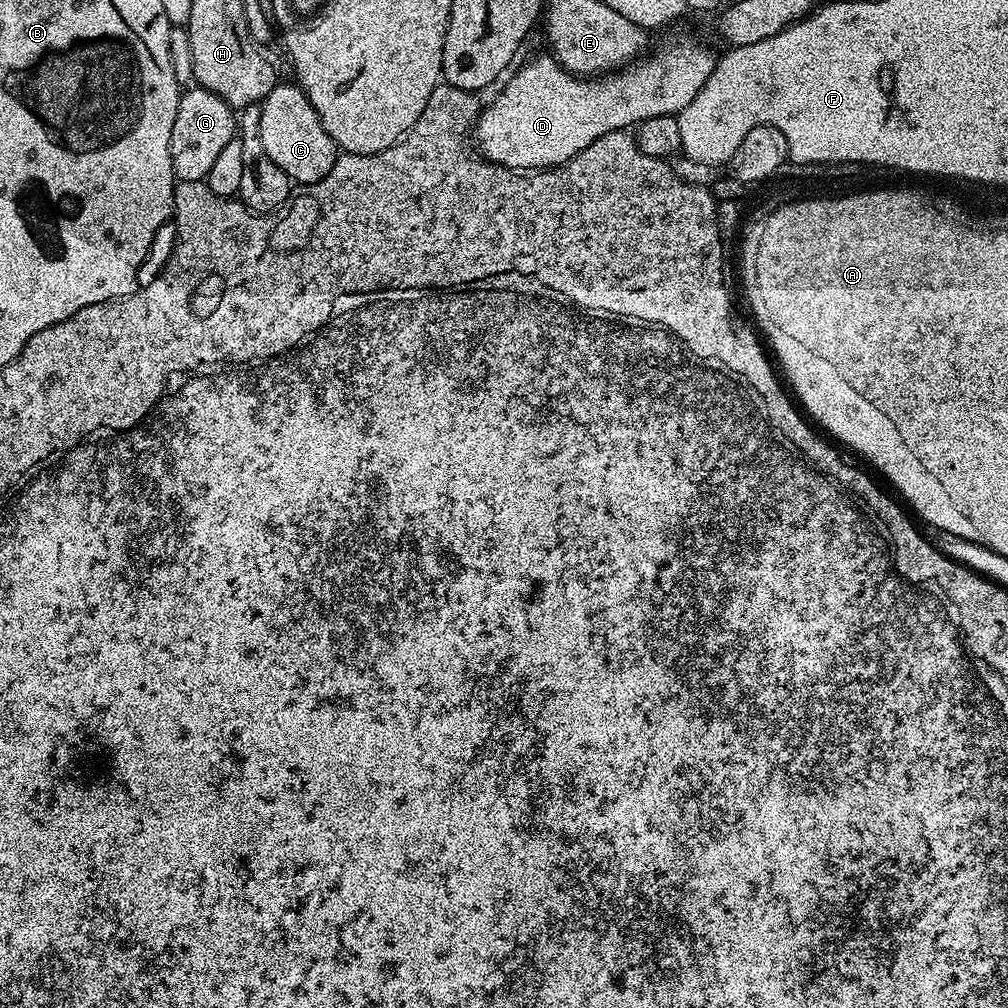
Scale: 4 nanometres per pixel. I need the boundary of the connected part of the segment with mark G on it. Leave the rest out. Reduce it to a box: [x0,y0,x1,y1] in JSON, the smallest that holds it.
[170,86,237,181]

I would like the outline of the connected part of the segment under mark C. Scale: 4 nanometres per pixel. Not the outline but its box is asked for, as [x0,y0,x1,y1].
[259,82,338,186]

